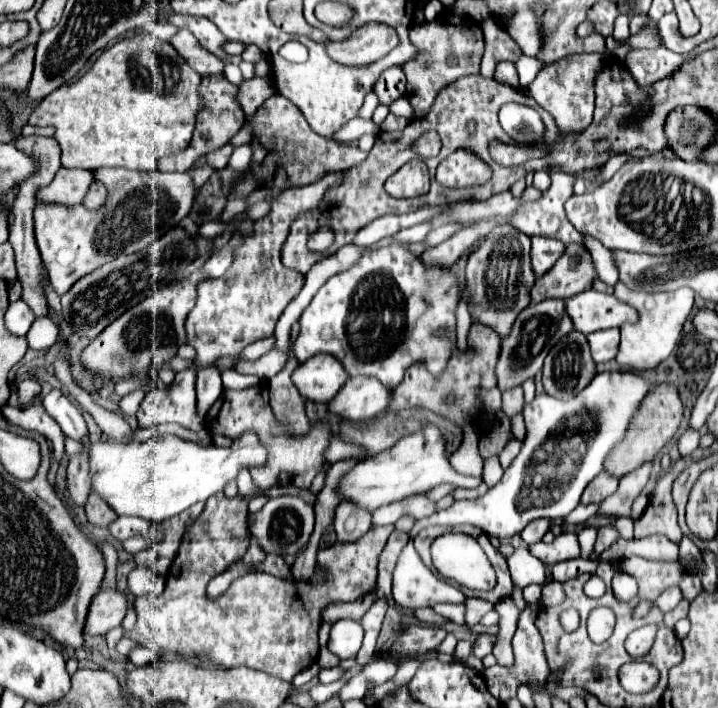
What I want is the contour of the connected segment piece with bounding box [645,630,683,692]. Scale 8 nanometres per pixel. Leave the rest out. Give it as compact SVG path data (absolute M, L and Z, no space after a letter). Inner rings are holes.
M657 632L655 644L645 656L645 662L651 662L653 666L659 668L661 672L661 682L663 682L663 692L667 688L667 672L671 666L679 664L683 660L683 648L675 632Z

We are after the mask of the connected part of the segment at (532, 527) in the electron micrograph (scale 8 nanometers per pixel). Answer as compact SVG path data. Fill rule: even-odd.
M545 518L533 520L533 522L529 522L529 524L523 528L521 538L523 538L527 544L535 544L535 542L539 542L539 540L543 538L543 534L545 534L549 528L551 528L551 520L545 520Z

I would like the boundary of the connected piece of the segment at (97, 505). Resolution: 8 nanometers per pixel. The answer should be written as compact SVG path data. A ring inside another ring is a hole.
M95 494L89 496L87 506L85 506L85 514L87 514L87 522L89 524L103 526L103 528L107 528L117 518L115 512L101 498L97 498Z

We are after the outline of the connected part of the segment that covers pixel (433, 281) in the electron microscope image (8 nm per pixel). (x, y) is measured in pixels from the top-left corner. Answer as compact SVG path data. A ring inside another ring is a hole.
M391 244L375 252L367 252L359 262L355 262L345 272L331 276L313 296L311 304L303 310L299 318L301 332L295 340L293 354L299 363L315 356L317 352L331 354L339 358L339 362L345 366L351 378L357 374L373 376L389 390L395 390L397 384L403 380L405 370L419 360L425 360L427 368L433 374L443 372L455 340L455 308L459 296L461 292L455 274L441 268L425 270L419 256L411 254L405 248L405 244ZM439 328L447 328L449 336L435 338L433 332Z

